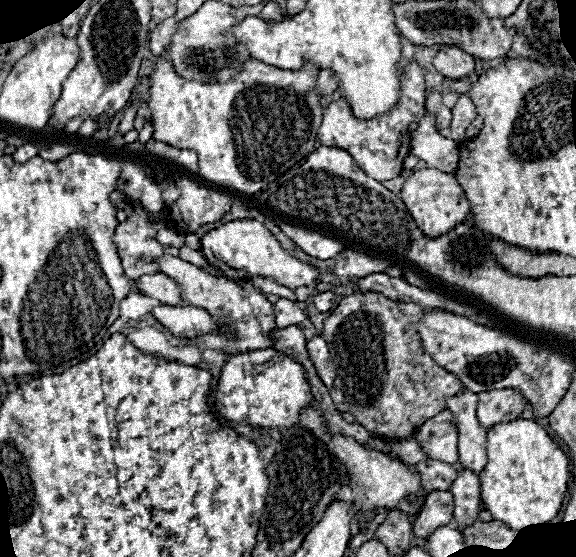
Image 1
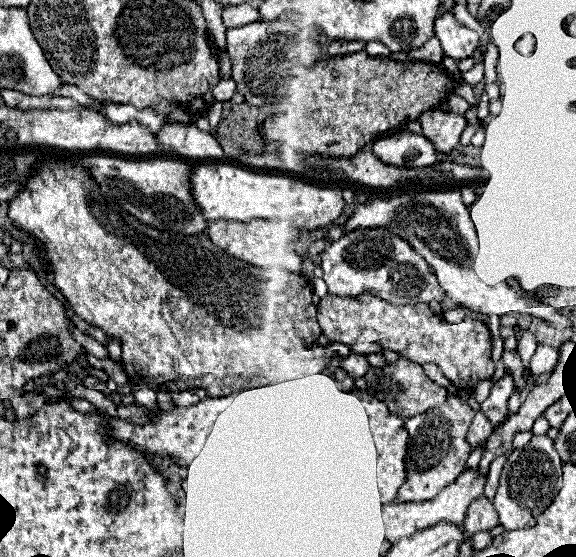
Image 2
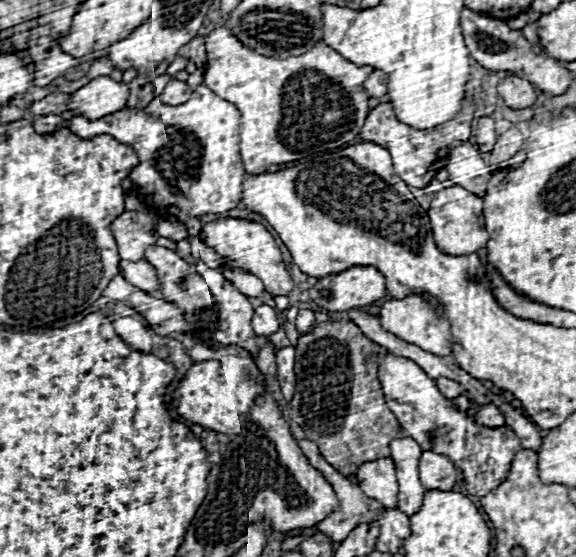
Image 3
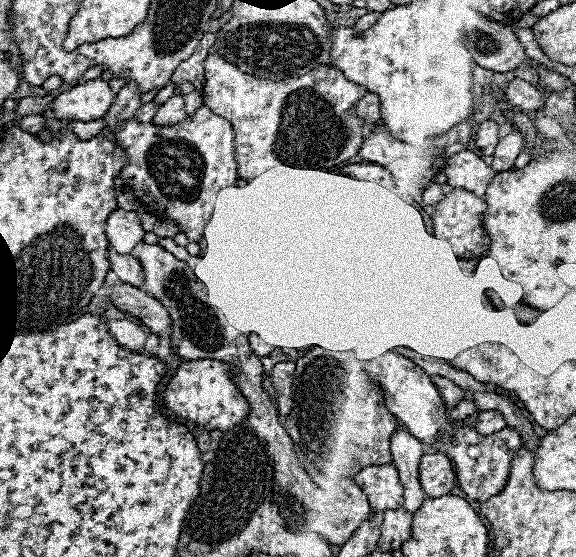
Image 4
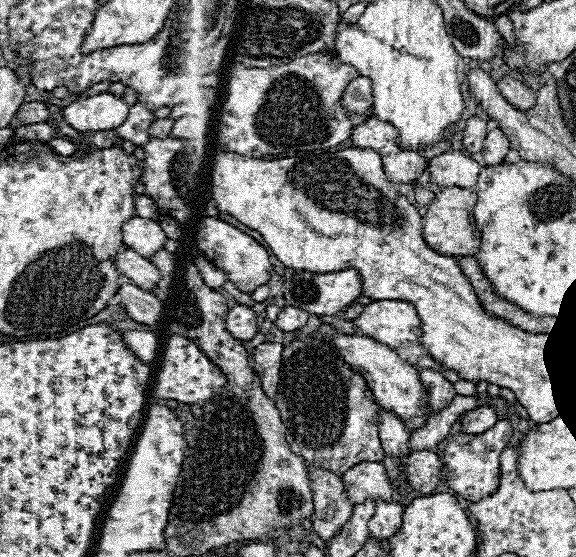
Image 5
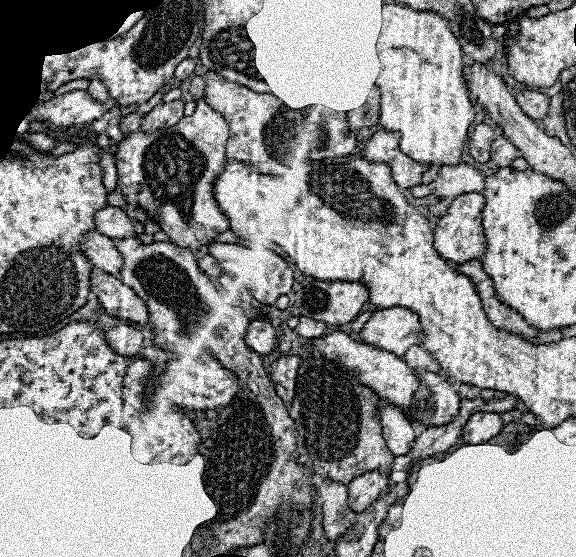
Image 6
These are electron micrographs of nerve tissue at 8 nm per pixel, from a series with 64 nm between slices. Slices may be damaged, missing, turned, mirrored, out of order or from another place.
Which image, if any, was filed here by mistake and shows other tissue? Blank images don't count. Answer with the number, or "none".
2

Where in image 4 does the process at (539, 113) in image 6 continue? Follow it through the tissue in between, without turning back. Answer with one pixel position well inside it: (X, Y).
(523, 96)

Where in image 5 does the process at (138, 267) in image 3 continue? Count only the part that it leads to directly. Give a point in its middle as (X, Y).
(136, 268)

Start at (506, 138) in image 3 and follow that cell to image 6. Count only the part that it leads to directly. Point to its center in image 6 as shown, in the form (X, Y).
(503, 152)

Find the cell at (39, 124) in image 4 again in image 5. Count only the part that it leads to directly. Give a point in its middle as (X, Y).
(45, 132)

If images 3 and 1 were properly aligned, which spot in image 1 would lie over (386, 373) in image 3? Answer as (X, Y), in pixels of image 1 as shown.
(419, 328)

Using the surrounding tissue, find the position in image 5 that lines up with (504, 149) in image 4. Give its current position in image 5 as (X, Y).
(495, 145)

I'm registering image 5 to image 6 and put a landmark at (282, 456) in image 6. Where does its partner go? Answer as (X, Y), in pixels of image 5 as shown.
(268, 449)

